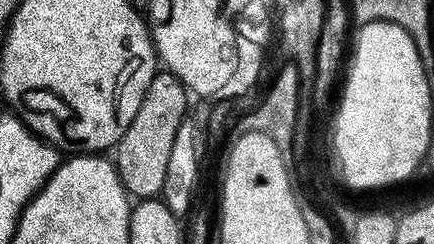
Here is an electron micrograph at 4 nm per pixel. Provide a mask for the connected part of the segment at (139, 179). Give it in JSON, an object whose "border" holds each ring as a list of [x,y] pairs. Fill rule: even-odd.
{"border":[[[166,70],[156,71],[153,82],[149,82],[149,90],[145,90],[145,98],[141,98],[141,106],[133,122],[129,122],[129,130],[125,130],[121,142],[113,149],[113,163],[119,171],[123,189],[128,197],[141,201],[160,195],[168,170],[173,138],[188,115],[187,99],[187,89],[173,73]]]}

